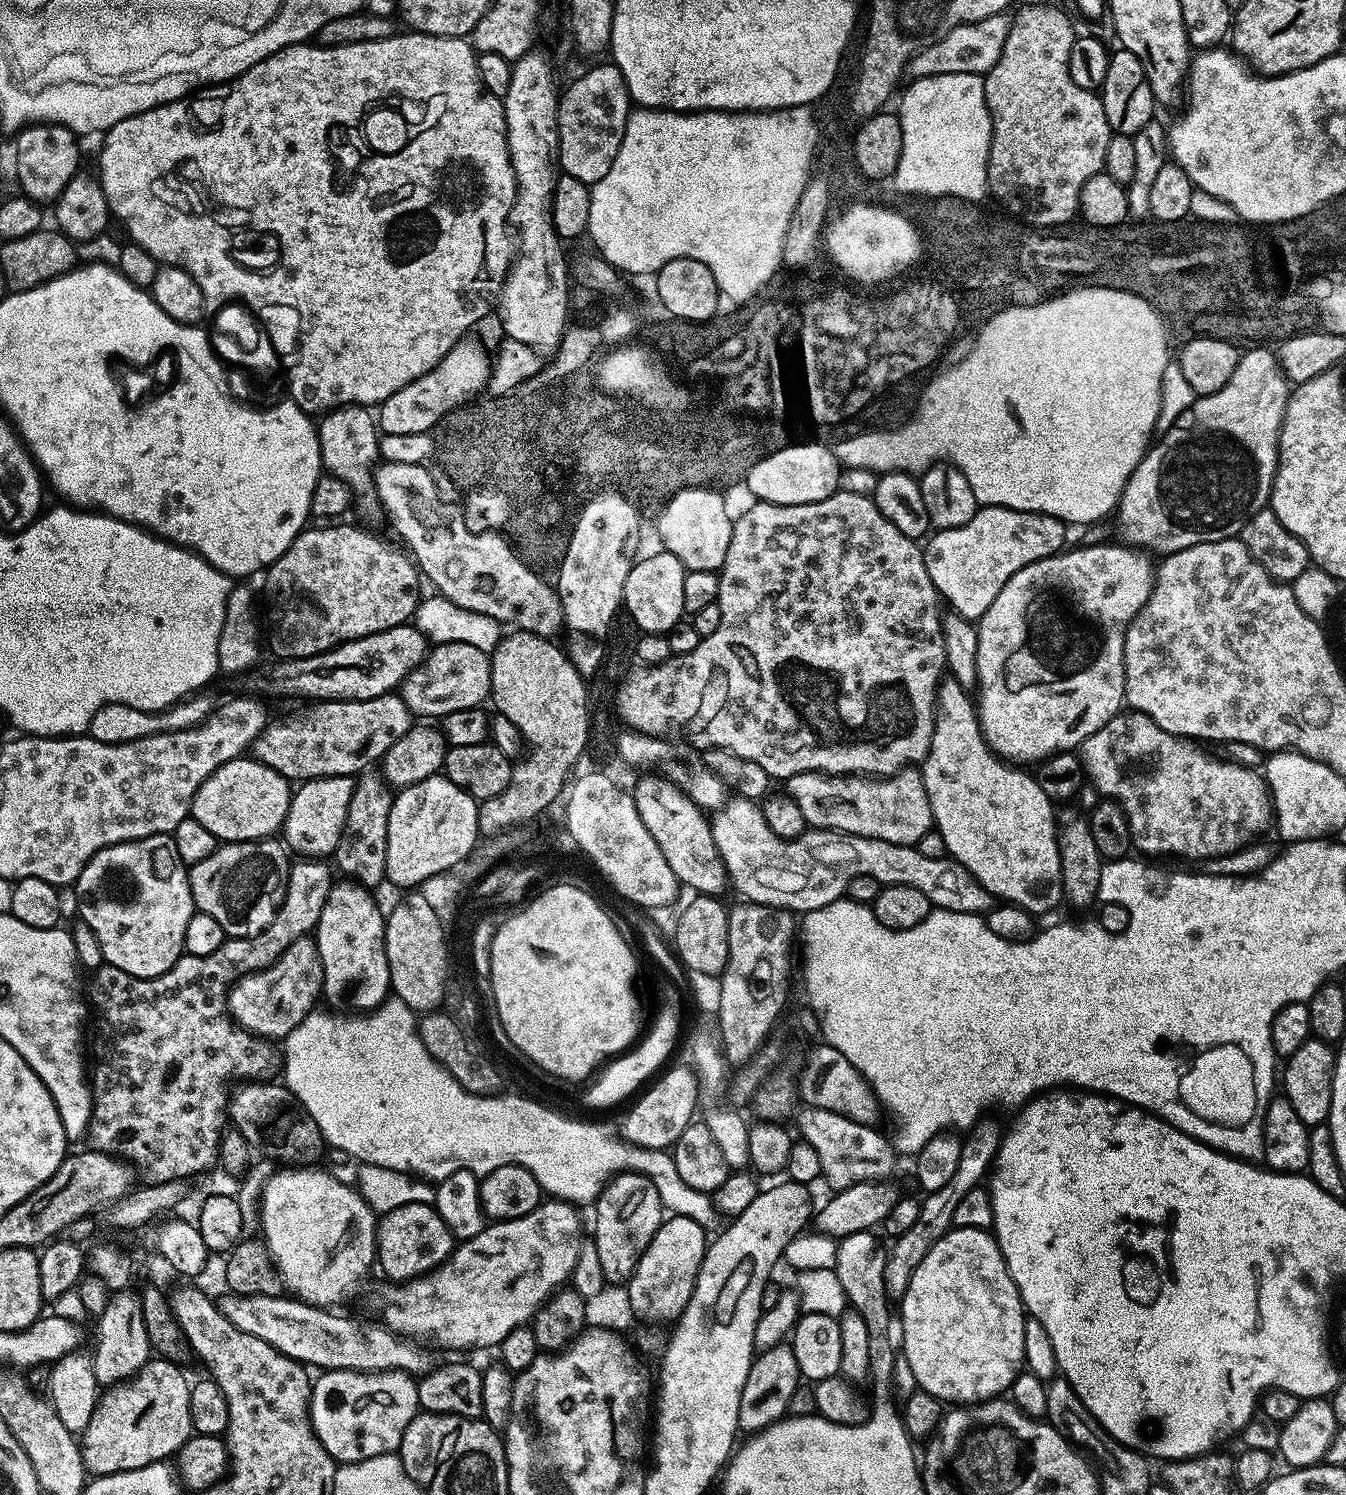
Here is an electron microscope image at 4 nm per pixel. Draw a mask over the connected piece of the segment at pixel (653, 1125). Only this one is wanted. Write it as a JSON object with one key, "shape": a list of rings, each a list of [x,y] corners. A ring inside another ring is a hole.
{"shape":[[[691,1067],[672,1068],[632,1109],[628,1112],[628,1117],[624,1120],[624,1132],[622,1131],[623,1139],[629,1144],[636,1144],[639,1148],[662,1148],[665,1150],[671,1149],[675,1145],[676,1140],[682,1134],[682,1130],[686,1130],[688,1124],[693,1123],[694,1117],[698,1112],[698,1101],[700,1091],[696,1085],[696,1073]]]}

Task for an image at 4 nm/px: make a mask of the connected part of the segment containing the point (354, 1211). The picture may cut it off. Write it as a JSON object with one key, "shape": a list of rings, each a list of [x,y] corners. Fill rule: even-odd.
{"shape":[[[288,1168],[285,1172],[276,1172],[265,1182],[264,1193],[260,1196],[264,1247],[274,1258],[277,1269],[284,1270],[288,1264],[288,1240],[292,1243],[291,1295],[305,1304],[315,1304],[317,1308],[331,1309],[328,1300],[320,1300],[320,1296],[324,1296],[324,1292],[340,1292],[340,1288],[348,1288],[348,1280],[340,1280],[340,1276],[360,1268],[360,1264],[340,1260],[340,1252],[336,1252],[336,1256],[324,1256],[324,1248],[340,1248],[340,1244],[328,1244],[328,1240],[324,1240],[324,1228],[336,1228],[336,1240],[340,1240],[340,1236],[356,1236],[356,1240],[364,1240],[364,1244],[352,1244],[352,1248],[368,1248],[368,1244],[376,1244],[377,1227],[377,1213],[357,1189],[320,1168]],[[328,1272],[336,1272],[336,1280],[324,1280]]]}

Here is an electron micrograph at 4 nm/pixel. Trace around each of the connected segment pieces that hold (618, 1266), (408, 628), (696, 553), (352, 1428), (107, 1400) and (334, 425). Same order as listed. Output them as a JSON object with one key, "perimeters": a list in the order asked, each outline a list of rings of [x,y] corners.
{"perimeters":[[[[621,1172],[619,1176],[612,1177],[608,1185],[600,1191],[594,1201],[596,1208],[596,1240],[594,1247],[598,1250],[598,1262],[602,1262],[602,1273],[608,1282],[626,1282],[640,1265],[643,1256],[647,1256],[650,1242],[655,1240],[656,1231],[665,1223],[666,1209],[654,1182],[649,1176],[641,1172]]],[[[399,624],[310,658],[281,659],[276,662],[280,664],[272,668],[268,688],[280,696],[305,696],[308,702],[378,698],[399,689],[407,676],[426,659],[429,650],[429,639],[417,625]]],[[[682,488],[673,496],[669,496],[667,504],[654,517],[656,532],[664,543],[661,544],[663,551],[674,554],[674,558],[678,558],[678,562],[682,562],[689,572],[706,570],[719,573],[720,567],[726,562],[726,550],[730,550],[734,520],[731,515],[728,517],[728,508],[719,495],[719,491],[711,488]]],[[[324,1370],[312,1385],[310,1417],[314,1434],[326,1446],[329,1454],[340,1464],[362,1462],[366,1458],[387,1452],[399,1453],[402,1434],[406,1426],[419,1413],[417,1381],[407,1372],[351,1372],[350,1370]]],[[[156,1358],[149,1359],[134,1379],[109,1387],[99,1397],[93,1417],[90,1418],[89,1425],[82,1433],[85,1469],[96,1476],[109,1476],[115,1472],[138,1470],[142,1466],[159,1464],[175,1457],[181,1446],[194,1434],[190,1422],[191,1389],[190,1380],[184,1377],[184,1372],[178,1365],[171,1364],[168,1360],[156,1360]]],[[[357,404],[338,405],[327,411],[322,422],[317,423],[319,434],[320,460],[323,469],[334,477],[342,478],[353,488],[360,484],[368,485],[372,480],[371,466],[379,457],[380,434],[367,407]]]]}

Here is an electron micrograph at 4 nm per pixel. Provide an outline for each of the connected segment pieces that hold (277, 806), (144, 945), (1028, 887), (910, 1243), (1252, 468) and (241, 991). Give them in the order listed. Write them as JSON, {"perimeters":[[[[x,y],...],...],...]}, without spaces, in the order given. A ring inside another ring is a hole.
{"perimeters":[[[[248,759],[231,760],[224,767],[214,770],[214,774],[202,782],[192,799],[191,819],[202,822],[202,826],[206,826],[206,830],[210,830],[217,841],[237,844],[243,840],[266,840],[275,837],[283,829],[292,802],[293,785],[278,770],[264,765],[260,759]]],[[[163,832],[162,834],[154,834],[153,836],[148,836],[148,842],[152,842],[152,844],[150,844],[150,848],[144,848],[144,850],[140,852],[140,856],[144,856],[144,858],[138,858],[136,868],[134,868],[134,874],[132,874],[132,848],[130,848],[130,842],[122,842],[121,844],[111,844],[102,850],[98,850],[94,854],[94,858],[90,858],[86,862],[86,866],[82,870],[82,874],[80,876],[81,878],[102,878],[110,868],[124,868],[124,870],[128,870],[128,872],[130,872],[130,876],[132,876],[132,878],[136,878],[136,882],[140,882],[140,884],[136,884],[136,890],[138,890],[138,886],[140,886],[140,892],[138,892],[140,896],[134,896],[126,906],[122,906],[122,904],[110,904],[110,906],[108,906],[108,926],[104,926],[104,944],[101,946],[101,950],[104,955],[104,963],[118,966],[118,970],[126,970],[126,974],[130,974],[131,976],[153,980],[156,976],[161,976],[162,974],[166,974],[170,971],[170,969],[180,961],[180,957],[185,955],[184,939],[186,938],[186,926],[189,924],[190,918],[192,917],[194,905],[192,903],[190,882],[188,881],[188,868],[184,865],[182,858],[178,854],[178,846],[174,846],[174,838],[172,835],[166,832]],[[160,872],[162,872],[162,874],[166,874],[166,880],[160,880],[160,882],[158,882],[158,880],[154,880],[154,878],[156,878],[156,874],[160,874]]],[[[946,678],[941,681],[940,689],[936,694],[936,724],[933,726],[933,738],[930,742],[929,752],[925,755],[922,763],[922,775],[926,794],[929,798],[929,806],[932,811],[932,822],[935,831],[942,834],[942,842],[946,842],[946,850],[951,859],[956,860],[974,877],[981,886],[997,901],[1012,904],[1022,910],[1037,914],[1048,912],[1056,908],[1064,900],[1064,887],[1062,886],[1062,866],[1058,854],[1058,842],[1056,841],[1056,812],[1053,800],[1044,793],[1042,786],[1038,786],[1035,775],[1031,771],[1023,772],[1023,767],[1013,766],[1009,761],[999,757],[993,752],[992,747],[985,742],[984,732],[980,728],[980,713],[977,705],[970,697],[969,689],[964,688],[954,679]]],[[[981,1122],[965,1136],[968,1137],[963,1137],[962,1140],[961,1161],[958,1162],[958,1170],[955,1171],[950,1182],[947,1182],[946,1186],[942,1186],[941,1189],[927,1193],[920,1200],[920,1213],[918,1219],[914,1221],[914,1226],[910,1226],[910,1230],[906,1230],[906,1234],[895,1237],[891,1241],[892,1248],[890,1244],[887,1249],[885,1290],[887,1290],[889,1297],[899,1298],[903,1296],[918,1262],[922,1262],[922,1258],[926,1258],[926,1254],[930,1254],[934,1242],[938,1242],[945,1234],[952,1231],[954,1227],[952,1220],[958,1202],[975,1188],[981,1187],[982,1180],[980,1179],[983,1176],[985,1179],[993,1167],[996,1151],[999,1150],[1002,1139],[1001,1129],[998,1130],[987,1122]]],[[[1268,346],[1249,347],[1243,353],[1238,366],[1234,366],[1234,374],[1230,374],[1230,382],[1226,382],[1226,386],[1222,386],[1222,390],[1218,390],[1214,394],[1197,396],[1194,403],[1176,419],[1174,426],[1170,426],[1170,430],[1163,433],[1145,452],[1142,462],[1138,462],[1138,466],[1134,470],[1134,474],[1130,474],[1118,505],[1118,513],[1120,512],[1118,524],[1122,532],[1124,530],[1125,534],[1128,535],[1127,543],[1129,545],[1145,546],[1150,550],[1153,550],[1152,548],[1160,550],[1162,554],[1171,554],[1202,542],[1218,542],[1219,540],[1236,538],[1239,537],[1242,526],[1246,526],[1248,519],[1271,501],[1272,483],[1276,477],[1276,460],[1280,456],[1280,427],[1284,421],[1284,411],[1288,405],[1290,381],[1280,365],[1279,355],[1273,349],[1271,352],[1270,349],[1271,347]]],[[[306,935],[298,938],[298,942],[290,942],[290,946],[286,946],[284,953],[269,968],[250,972],[231,985],[226,997],[226,1008],[231,1019],[244,1031],[276,1042],[276,1039],[279,1041],[288,1036],[317,1007],[323,986],[324,975],[318,946],[311,935]]]]}

